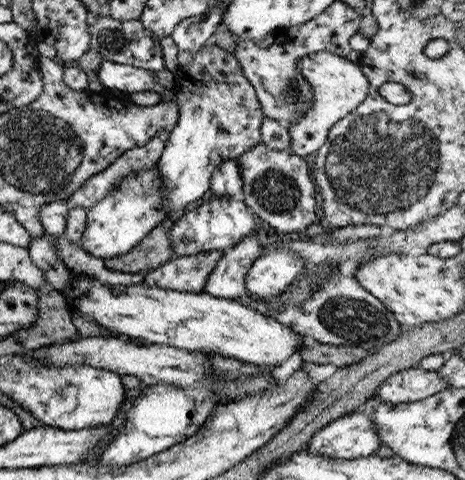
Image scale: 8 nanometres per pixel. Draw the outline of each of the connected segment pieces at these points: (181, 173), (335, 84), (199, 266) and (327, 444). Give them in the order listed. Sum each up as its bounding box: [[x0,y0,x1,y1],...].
[[157,39,263,213],[287,51,369,157],[142,250,225,292],[304,409,381,460]]

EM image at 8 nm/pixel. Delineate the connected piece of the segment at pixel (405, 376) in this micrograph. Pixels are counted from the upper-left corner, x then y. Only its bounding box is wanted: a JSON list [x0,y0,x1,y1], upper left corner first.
[374,366,449,403]

